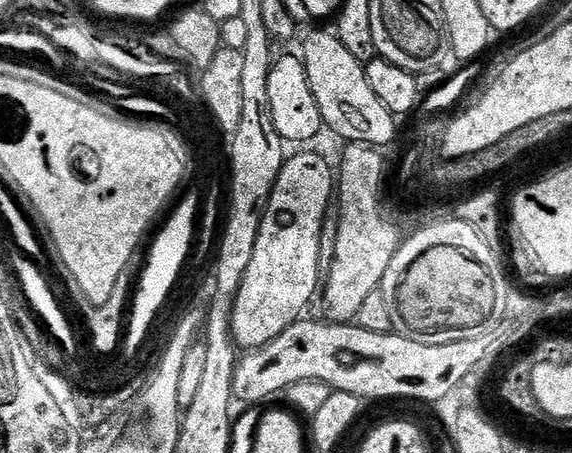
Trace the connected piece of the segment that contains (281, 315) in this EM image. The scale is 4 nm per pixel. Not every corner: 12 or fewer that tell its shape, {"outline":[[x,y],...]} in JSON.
{"outline":[[285,162],[234,301],[237,348],[290,329],[322,283],[334,167]]}

